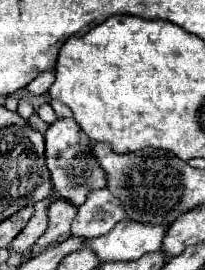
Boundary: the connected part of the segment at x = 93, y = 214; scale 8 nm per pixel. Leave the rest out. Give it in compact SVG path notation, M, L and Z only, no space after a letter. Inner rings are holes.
M100 189L90 193L86 203L80 205L72 225L72 235L86 239L102 237L122 219L126 219L122 201L114 197L108 189Z

